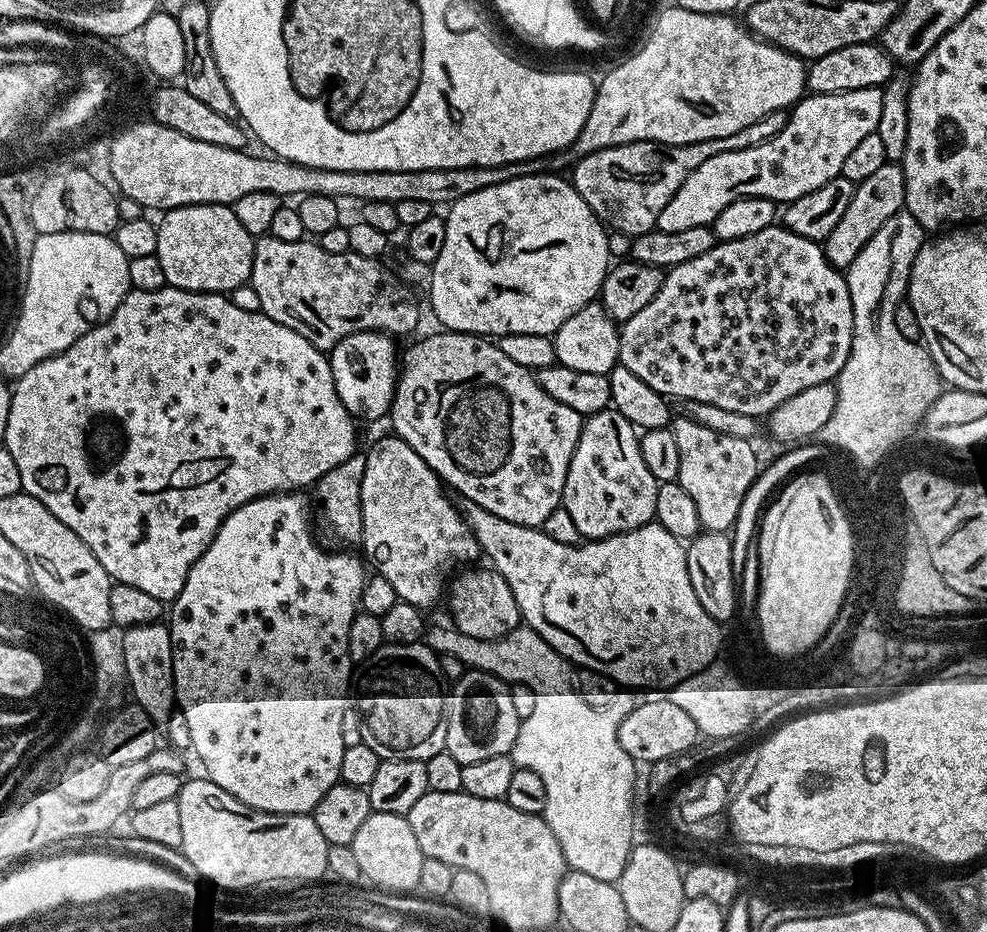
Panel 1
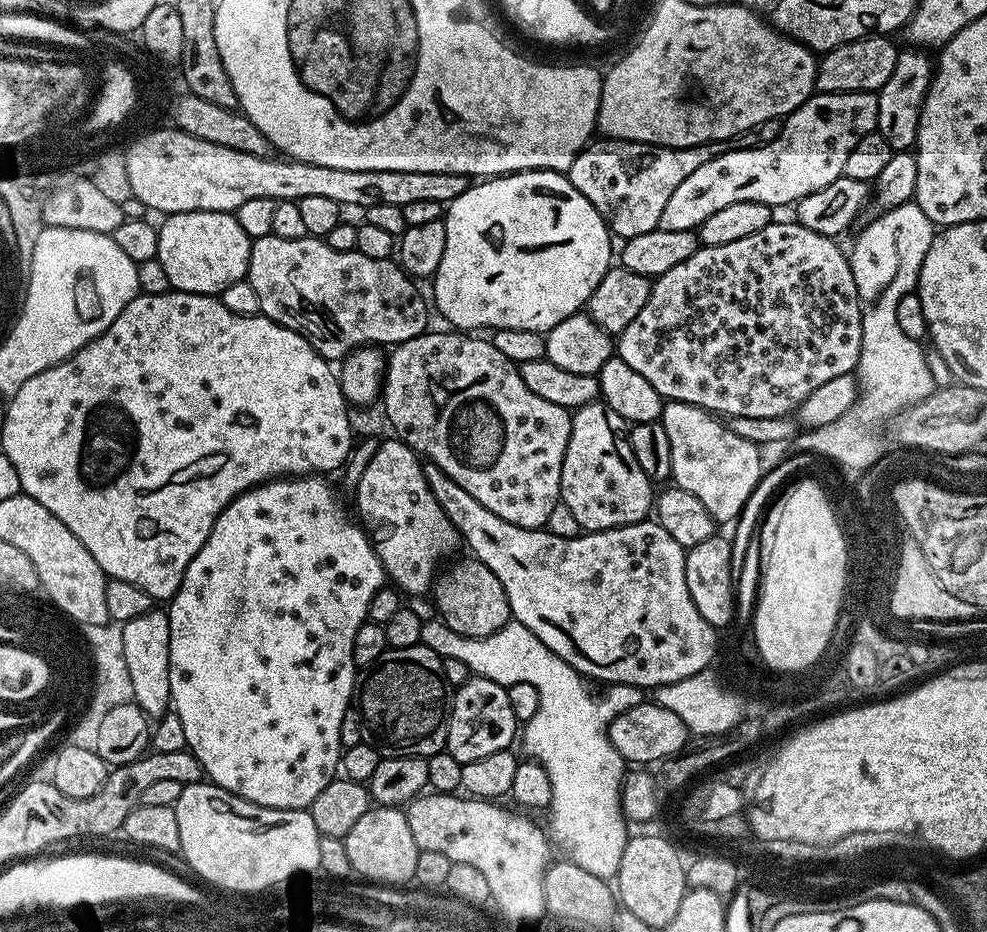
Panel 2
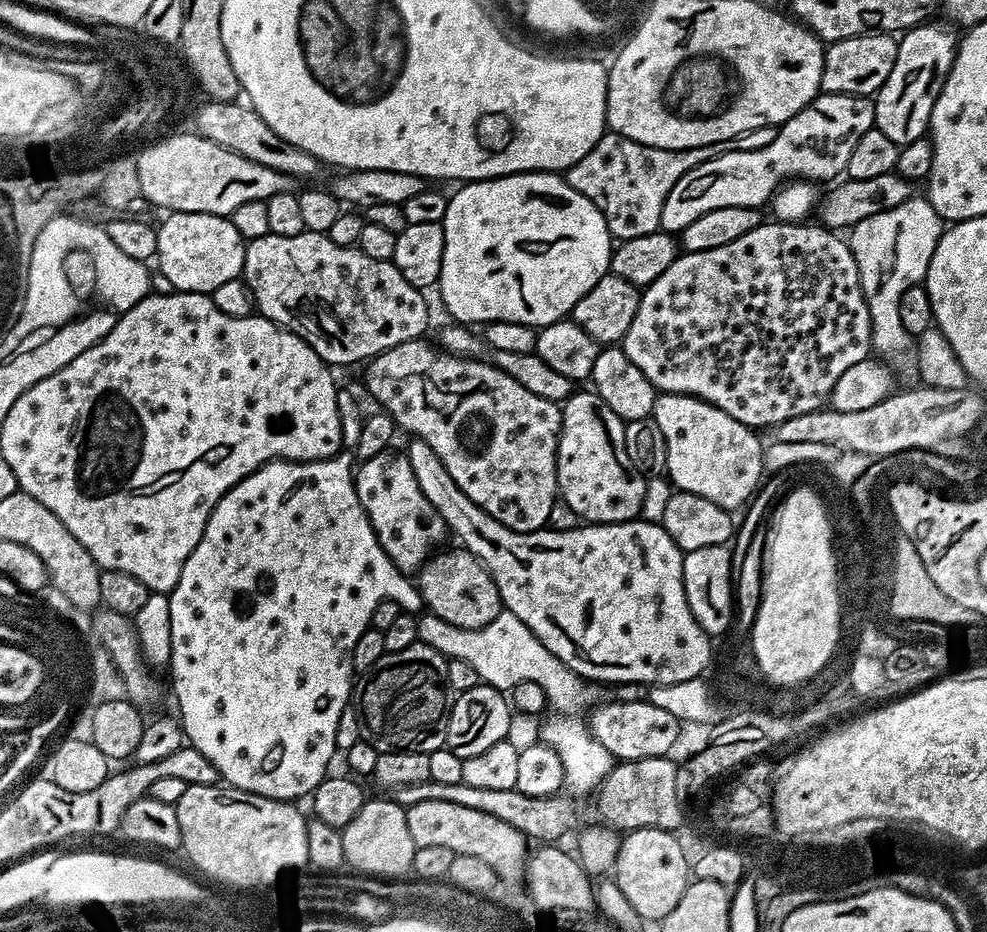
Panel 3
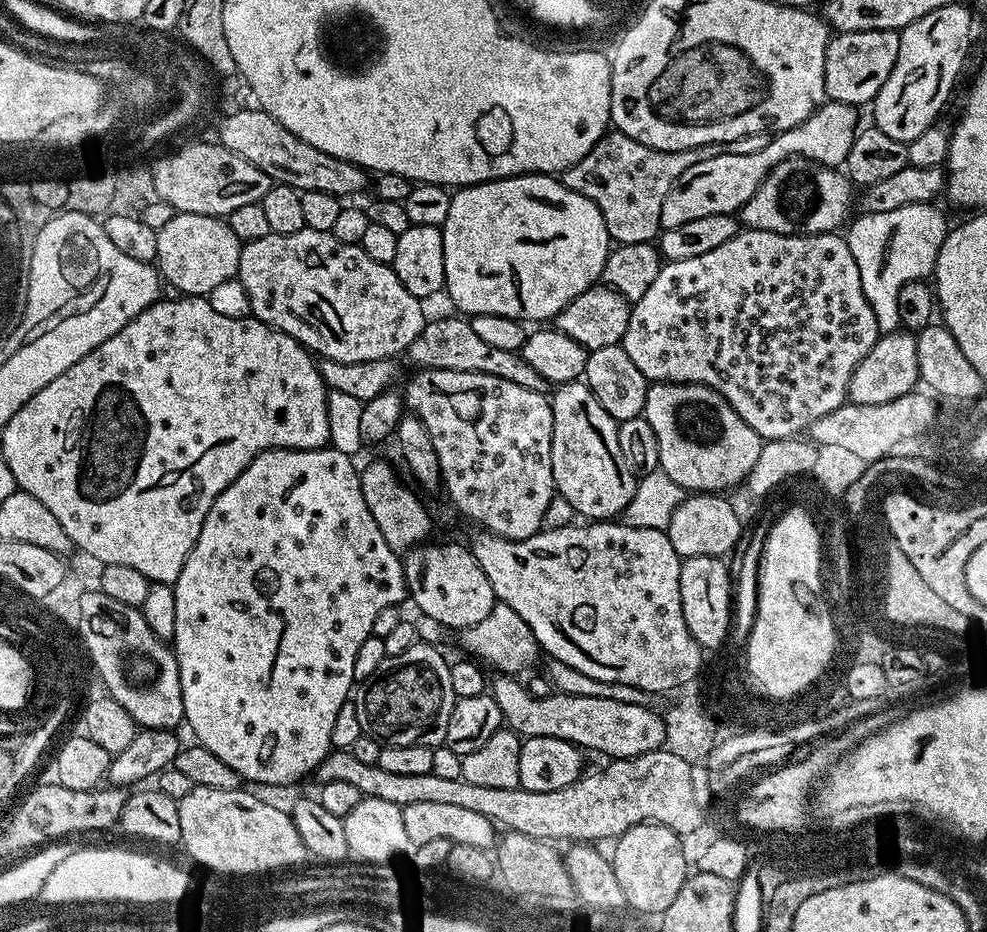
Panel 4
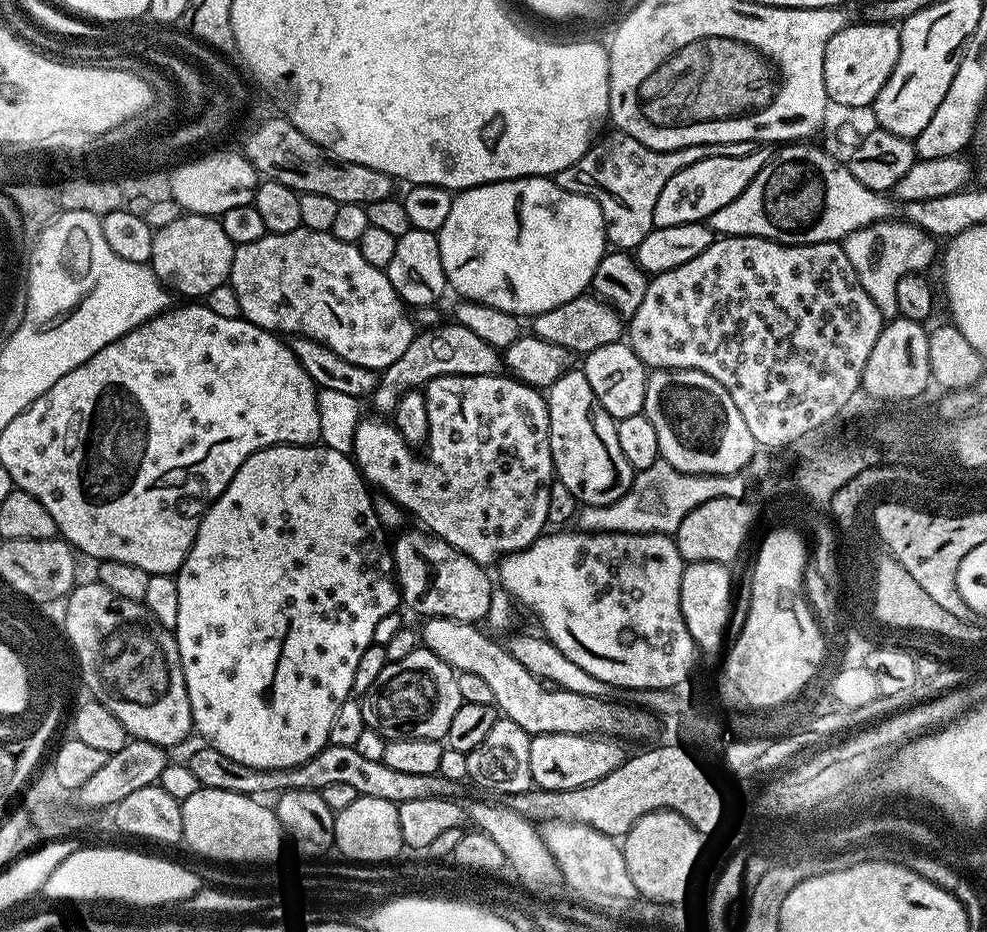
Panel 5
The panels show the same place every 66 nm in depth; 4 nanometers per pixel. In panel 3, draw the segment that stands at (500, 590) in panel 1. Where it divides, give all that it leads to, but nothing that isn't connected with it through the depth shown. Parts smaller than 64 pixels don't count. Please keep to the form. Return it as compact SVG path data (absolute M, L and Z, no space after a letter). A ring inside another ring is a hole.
M463 548L441 551L425 561L417 573L416 585L425 607L435 616L460 629L480 629L503 611L497 584L476 556Z

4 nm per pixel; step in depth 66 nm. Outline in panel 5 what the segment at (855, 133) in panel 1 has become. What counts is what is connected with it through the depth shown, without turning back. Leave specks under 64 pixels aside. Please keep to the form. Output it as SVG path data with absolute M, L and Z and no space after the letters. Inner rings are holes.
M753 150L746 158L706 158L678 170L678 174L674 174L674 178L670 178L666 186L662 186L662 194L658 194L658 203L654 205L655 227L699 224L707 221L715 211L722 209L722 206L734 202L769 159L769 153Z

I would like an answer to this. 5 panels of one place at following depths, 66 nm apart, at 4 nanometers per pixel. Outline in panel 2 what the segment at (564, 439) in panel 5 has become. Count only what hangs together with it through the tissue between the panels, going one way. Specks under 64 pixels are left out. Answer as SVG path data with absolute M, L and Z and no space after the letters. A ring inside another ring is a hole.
M605 402L587 404L572 412L570 442L566 446L566 458L562 458L560 503L570 508L575 521L584 532L605 532L611 528L637 524L649 519L653 511L654 484L646 474L642 474L638 458L634 458L634 450L630 450L628 430L629 425Z

